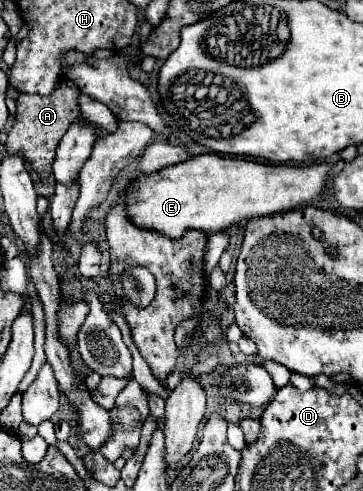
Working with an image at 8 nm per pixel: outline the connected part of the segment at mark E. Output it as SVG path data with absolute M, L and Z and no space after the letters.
M199 154L189 158L187 162L173 164L167 168L161 168L153 174L139 174L129 178L127 184L127 218L133 224L139 224L143 230L155 230L167 238L181 238L185 230L203 230L203 232L219 232L227 230L233 224L239 224L241 220L257 218L257 216L269 216L275 212L293 210L299 204L307 204L319 190L323 188L329 174L329 164L315 164L305 168L295 166L269 166L269 164L257 164L251 160L241 158L225 158L219 154Z

